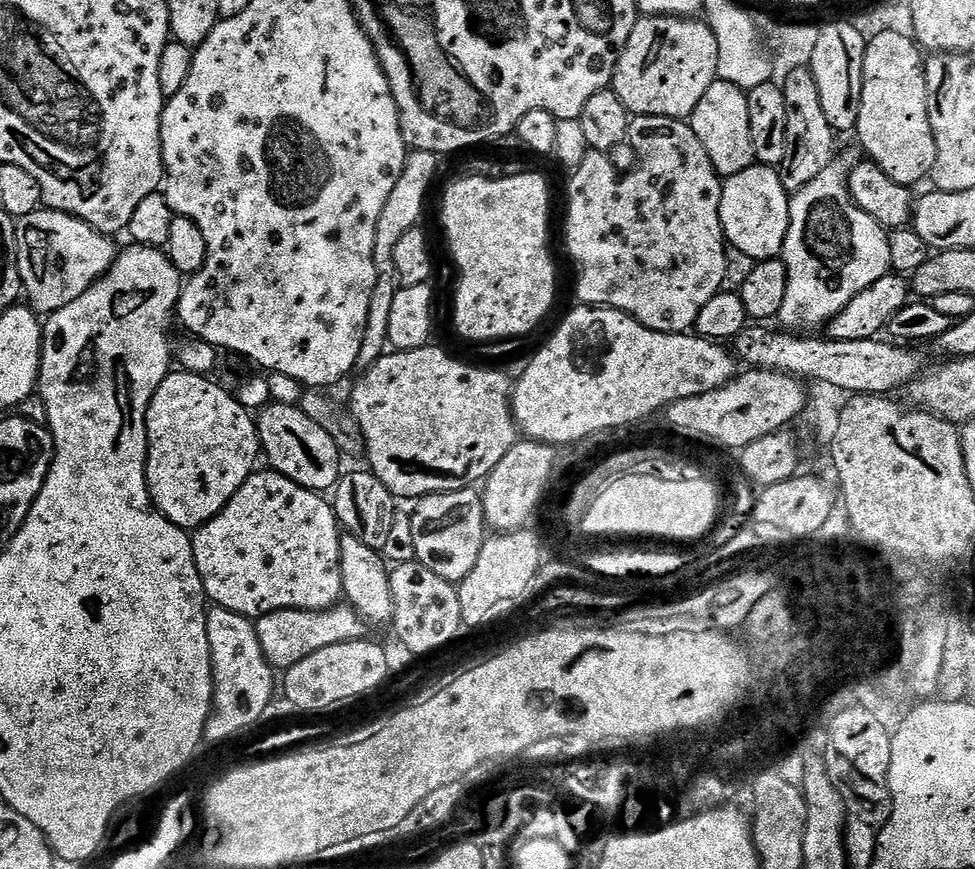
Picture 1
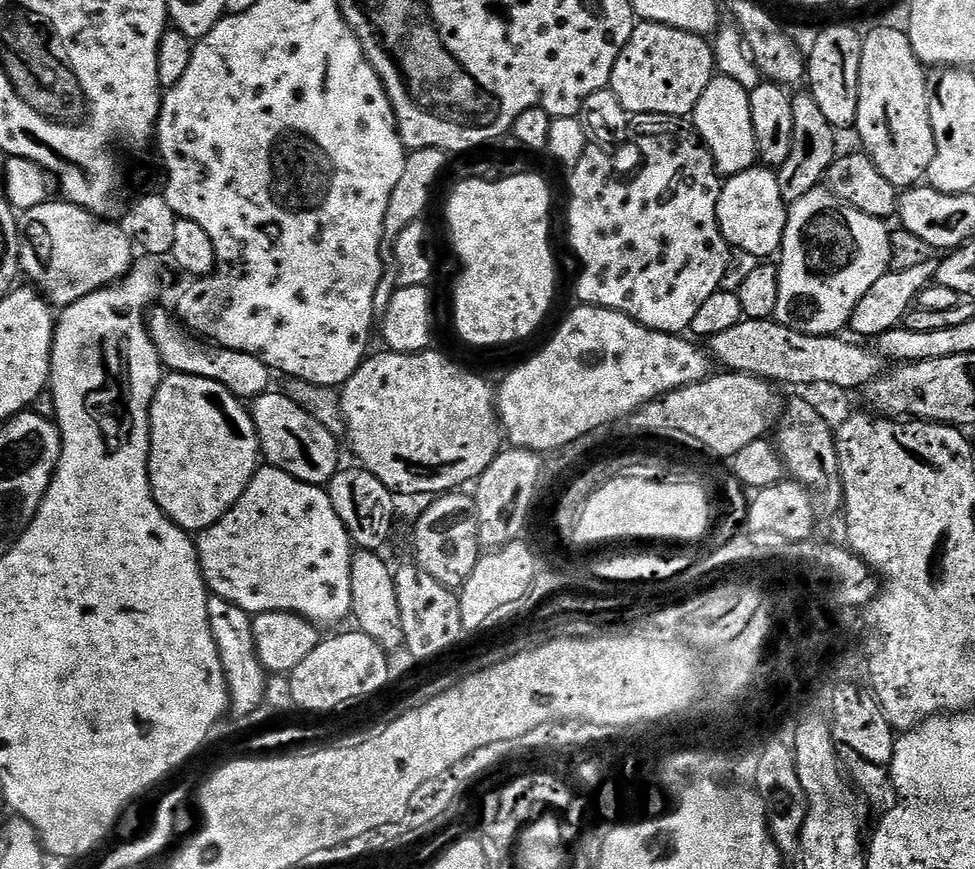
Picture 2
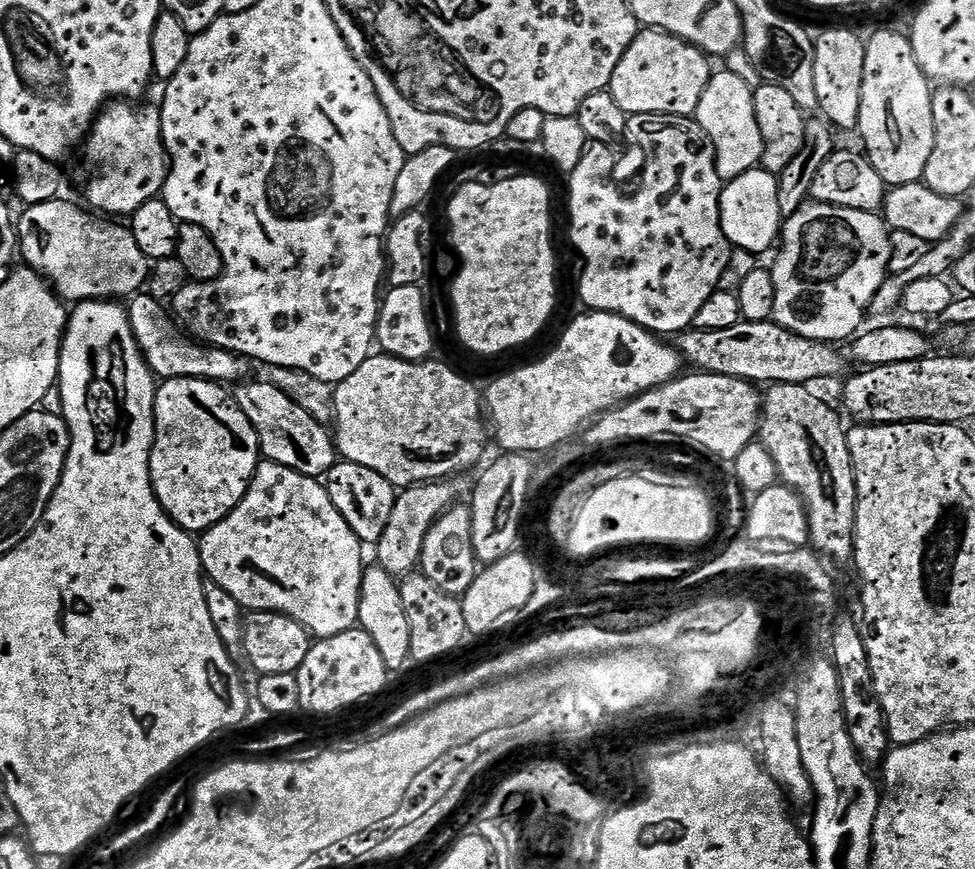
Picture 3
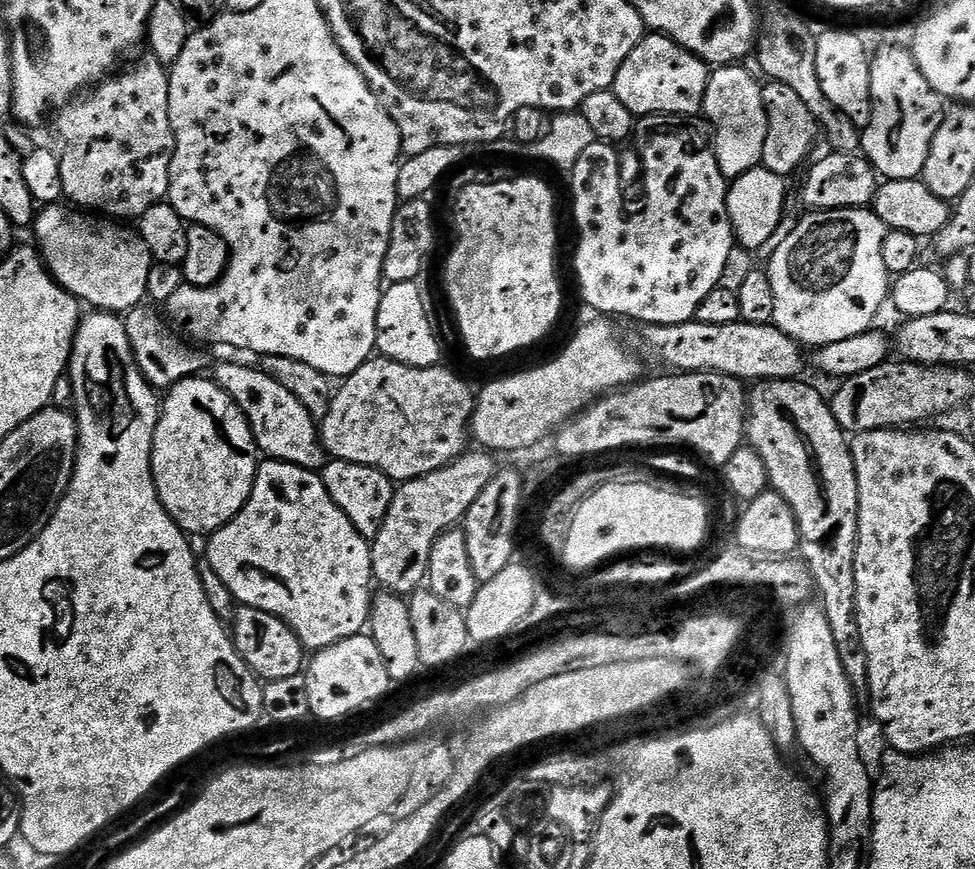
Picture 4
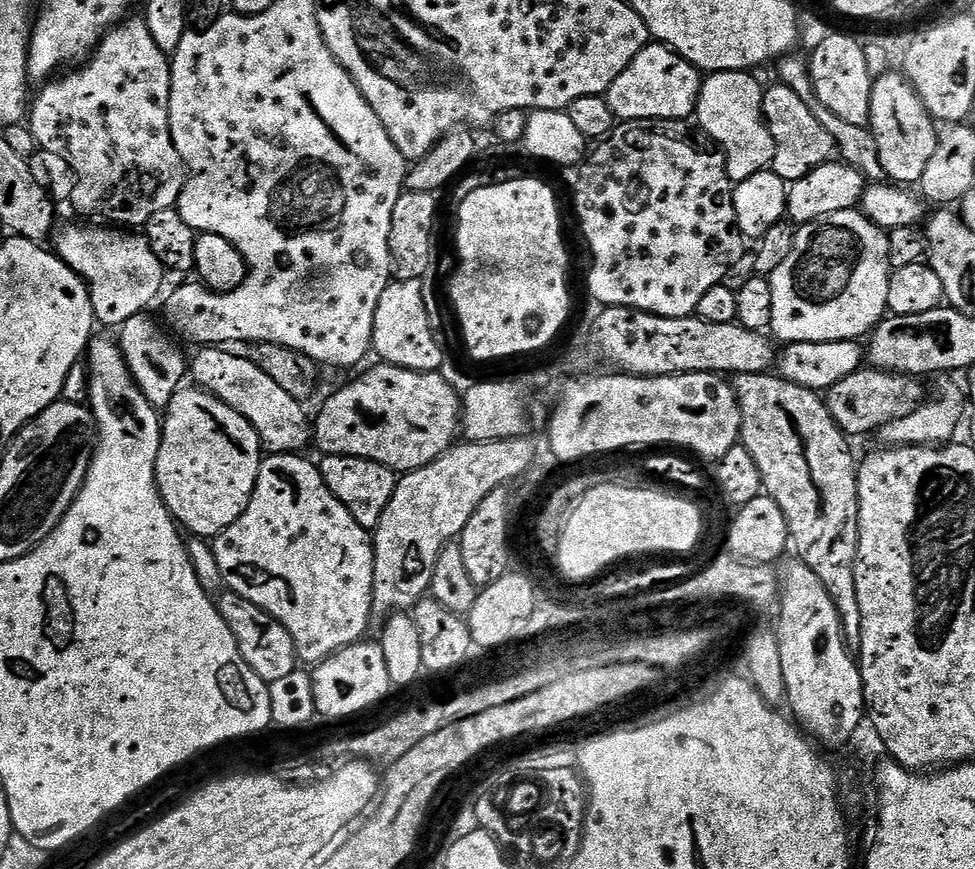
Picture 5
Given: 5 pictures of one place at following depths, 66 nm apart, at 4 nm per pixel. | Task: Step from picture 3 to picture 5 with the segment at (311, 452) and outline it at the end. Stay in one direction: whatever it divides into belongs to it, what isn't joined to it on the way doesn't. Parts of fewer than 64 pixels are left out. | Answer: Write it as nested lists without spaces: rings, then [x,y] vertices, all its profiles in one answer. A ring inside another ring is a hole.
[[[204,346],[196,357],[190,360],[190,380],[195,387],[203,388],[212,396],[217,396],[226,406],[238,410],[254,426],[261,445],[269,453],[290,452],[303,453],[307,444],[314,440],[314,428],[310,416],[304,413],[305,405],[294,399],[270,374],[262,374],[254,362],[246,358],[234,358],[234,354],[226,354],[222,346]]]

